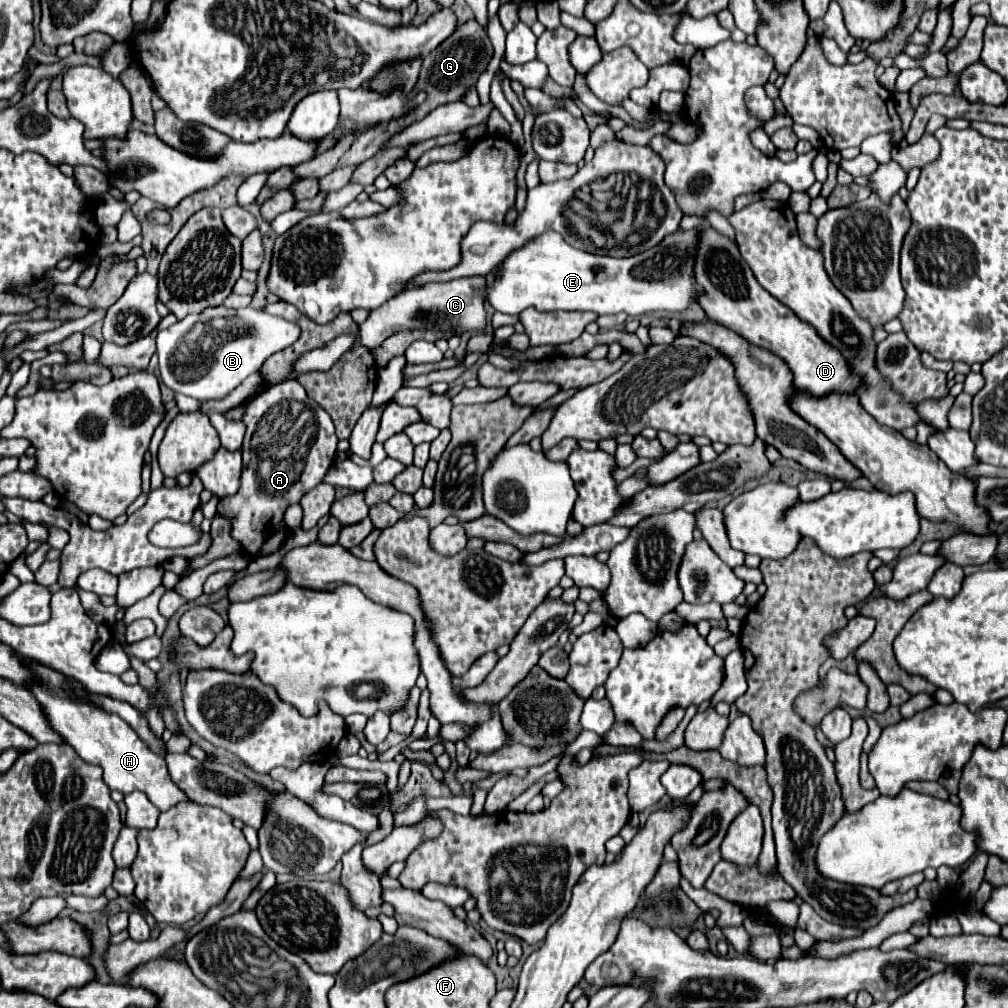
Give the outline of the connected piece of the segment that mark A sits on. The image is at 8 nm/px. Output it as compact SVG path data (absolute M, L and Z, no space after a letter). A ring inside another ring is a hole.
M294 380L282 382L266 390L266 394L258 396L246 408L242 422L246 424L246 436L242 446L242 486L238 494L222 498L222 504L238 502L238 522L234 520L232 534L242 544L242 550L250 556L268 556L276 552L288 536L288 528L282 520L284 510L290 504L300 502L302 494L306 494L324 480L336 456L338 440L328 412L322 406L318 406L312 398L308 398L306 390ZM278 450L282 450L280 456Z

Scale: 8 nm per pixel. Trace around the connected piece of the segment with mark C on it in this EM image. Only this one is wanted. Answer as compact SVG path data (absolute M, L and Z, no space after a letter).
M486 276L456 278L450 282L430 282L398 294L390 302L374 308L364 324L360 324L360 342L368 348L378 348L390 334L400 330L452 330L456 336L462 332L482 332L486 328L484 308Z

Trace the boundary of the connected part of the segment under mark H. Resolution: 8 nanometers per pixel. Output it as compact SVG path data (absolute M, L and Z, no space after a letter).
M32 688L32 692L46 710L50 726L64 738L64 742L70 744L84 762L100 766L104 770L104 784L110 790L118 790L122 794L140 790L160 812L170 810L178 802L188 802L188 796L172 782L166 760L150 752L148 746L138 738L138 734L134 734L134 730L126 722L122 722L122 718L118 718L116 714L106 714L104 710L90 704L66 700L64 696L50 696L44 692L44 688Z

